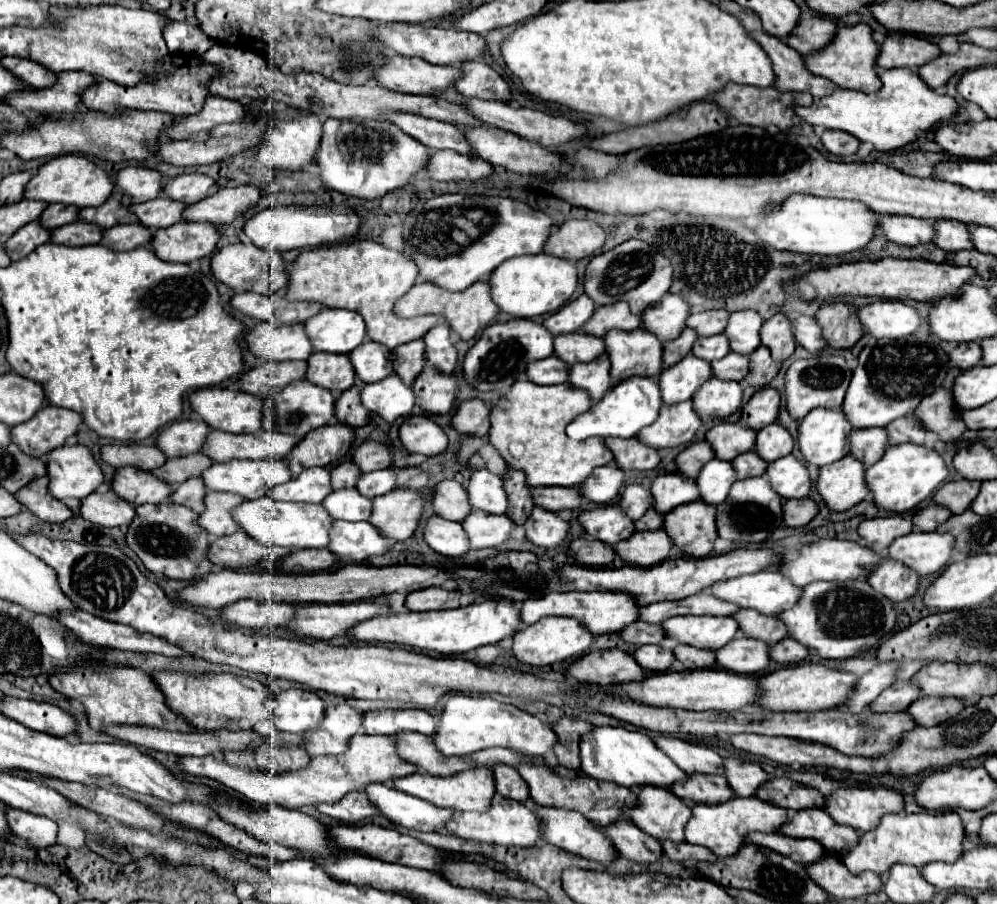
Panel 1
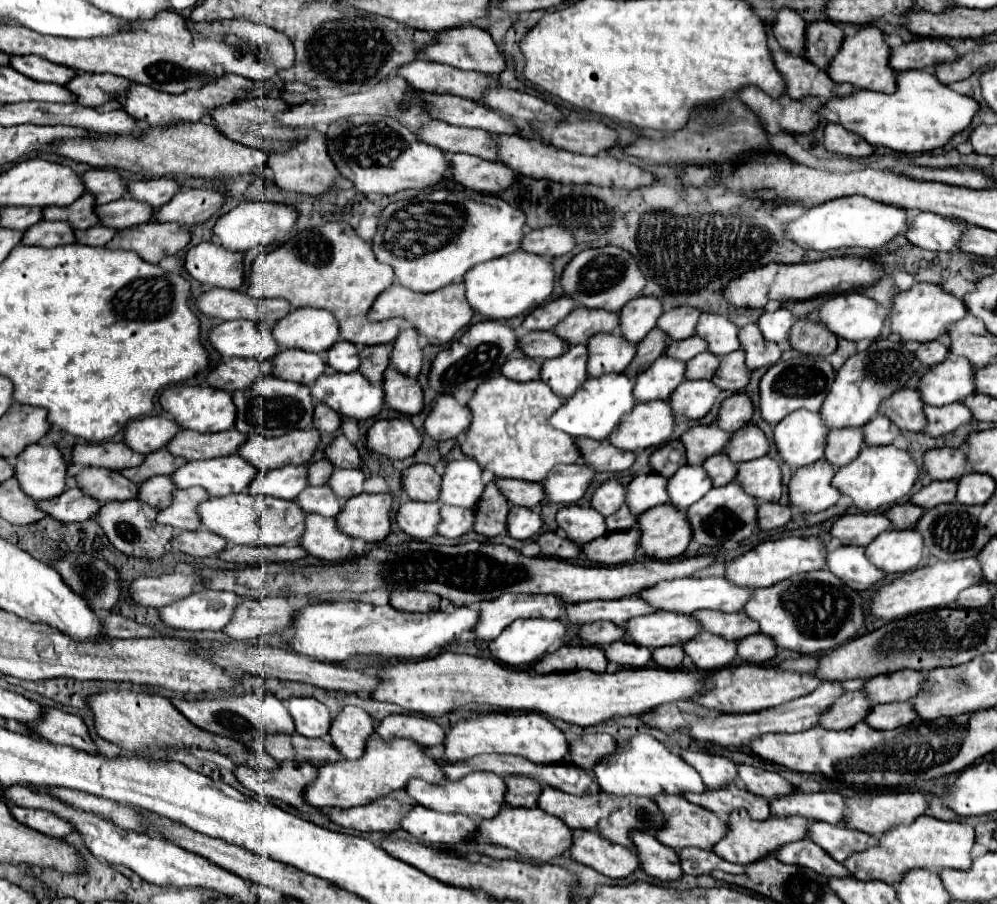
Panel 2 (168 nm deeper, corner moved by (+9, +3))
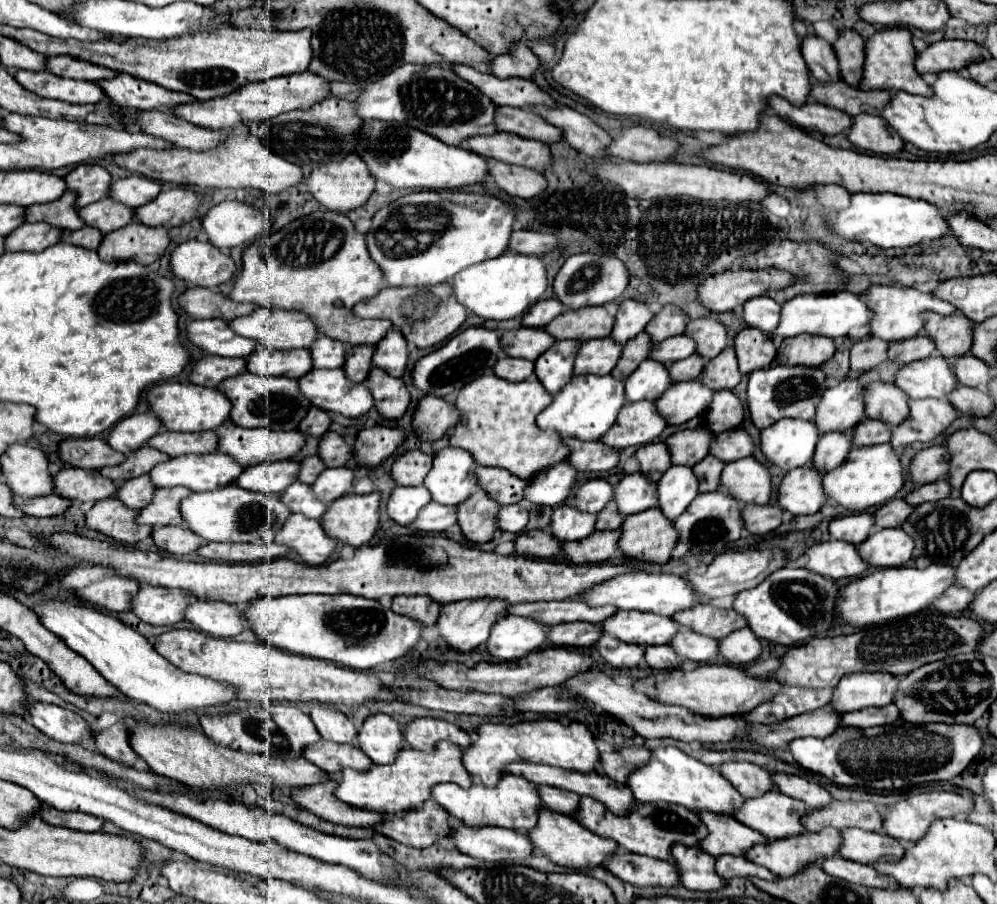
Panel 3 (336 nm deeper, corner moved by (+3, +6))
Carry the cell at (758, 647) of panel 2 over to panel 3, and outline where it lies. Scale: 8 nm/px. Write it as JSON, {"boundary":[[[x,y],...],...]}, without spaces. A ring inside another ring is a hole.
{"boundary":[[[751,628],[735,630],[727,638],[719,640],[719,656],[729,664],[751,664],[761,656],[761,652],[761,640],[751,632]]]}

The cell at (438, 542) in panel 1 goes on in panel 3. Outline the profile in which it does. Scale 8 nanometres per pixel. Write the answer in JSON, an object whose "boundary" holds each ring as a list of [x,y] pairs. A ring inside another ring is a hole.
{"boundary":[[[397,486],[387,502],[387,514],[401,526],[409,526],[415,516],[419,516],[421,508],[431,502],[431,494],[427,488],[419,486]]]}

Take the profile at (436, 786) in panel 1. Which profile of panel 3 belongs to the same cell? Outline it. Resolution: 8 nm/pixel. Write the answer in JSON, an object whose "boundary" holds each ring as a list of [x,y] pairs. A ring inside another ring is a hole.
{"boundary":[[[513,774],[501,776],[497,786],[473,784],[467,790],[457,784],[435,784],[435,788],[431,788],[431,798],[459,822],[503,826],[503,828],[515,828],[515,830],[519,830],[519,828],[529,830],[531,826],[535,826],[537,808],[541,808],[541,802],[537,796],[537,786],[529,784],[521,776],[513,776]]]}

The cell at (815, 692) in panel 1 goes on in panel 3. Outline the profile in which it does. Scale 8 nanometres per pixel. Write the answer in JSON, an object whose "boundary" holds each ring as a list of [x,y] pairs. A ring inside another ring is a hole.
{"boundary":[[[701,664],[695,670],[683,672],[683,670],[673,670],[673,672],[663,672],[649,676],[645,680],[639,680],[635,688],[639,692],[647,692],[647,684],[657,682],[657,698],[663,704],[677,704],[683,708],[689,708],[691,712],[699,712],[703,716],[741,716],[751,712],[755,706],[771,700],[775,694],[779,694],[785,684],[769,680],[769,678],[755,678],[745,672],[741,666],[731,666],[731,664]]]}

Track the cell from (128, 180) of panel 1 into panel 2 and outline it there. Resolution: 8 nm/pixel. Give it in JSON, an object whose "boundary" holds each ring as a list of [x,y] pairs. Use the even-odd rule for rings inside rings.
{"boundary":[[[89,169],[81,175],[85,189],[95,195],[95,205],[125,197],[125,183],[113,169]]]}

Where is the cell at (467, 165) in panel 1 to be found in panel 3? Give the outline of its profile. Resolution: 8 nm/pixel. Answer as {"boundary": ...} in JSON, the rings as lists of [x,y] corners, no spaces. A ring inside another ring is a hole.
{"boundary":[[[485,158],[489,176],[495,180],[495,184],[505,190],[511,196],[519,198],[533,198],[541,194],[547,186],[547,180],[537,174],[531,168],[521,168],[521,166],[511,166],[493,158]]]}

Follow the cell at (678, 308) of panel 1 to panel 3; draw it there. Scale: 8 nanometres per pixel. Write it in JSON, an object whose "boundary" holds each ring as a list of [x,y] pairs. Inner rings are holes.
{"boundary":[[[623,300],[619,306],[619,312],[615,316],[615,326],[611,332],[611,338],[619,344],[627,344],[627,340],[635,338],[639,332],[645,330],[645,326],[651,322],[655,314],[649,310],[649,306],[641,300]]]}

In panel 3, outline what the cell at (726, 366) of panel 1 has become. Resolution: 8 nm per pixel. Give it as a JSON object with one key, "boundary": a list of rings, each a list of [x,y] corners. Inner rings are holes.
{"boundary":[[[689,356],[687,360],[679,360],[671,364],[671,378],[675,382],[681,380],[699,380],[705,368],[705,360],[701,356]]]}

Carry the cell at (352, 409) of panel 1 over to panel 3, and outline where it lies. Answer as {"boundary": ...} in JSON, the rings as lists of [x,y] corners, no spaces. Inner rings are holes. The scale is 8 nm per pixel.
{"boundary":[[[313,406],[299,424],[299,430],[309,436],[323,436],[329,430],[329,426],[331,426],[331,416],[323,412],[323,408]]]}

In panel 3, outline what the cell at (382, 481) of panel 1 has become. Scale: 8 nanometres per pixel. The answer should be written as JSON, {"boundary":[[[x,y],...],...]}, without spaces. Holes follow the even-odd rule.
{"boundary":[[[327,468],[313,484],[313,490],[319,500],[333,502],[353,490],[355,470],[353,468]]]}

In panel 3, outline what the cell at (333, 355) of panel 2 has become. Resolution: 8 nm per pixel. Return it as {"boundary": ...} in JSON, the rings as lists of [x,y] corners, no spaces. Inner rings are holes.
{"boundary":[[[323,334],[313,342],[309,352],[313,358],[313,368],[343,368],[345,364],[345,344]]]}

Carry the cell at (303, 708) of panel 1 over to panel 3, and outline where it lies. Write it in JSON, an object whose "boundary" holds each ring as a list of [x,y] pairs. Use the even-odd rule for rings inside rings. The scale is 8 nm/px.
{"boundary":[[[313,704],[309,708],[309,716],[317,728],[317,732],[331,742],[357,742],[357,730],[353,722],[339,712],[337,708],[331,708],[327,704]]]}

